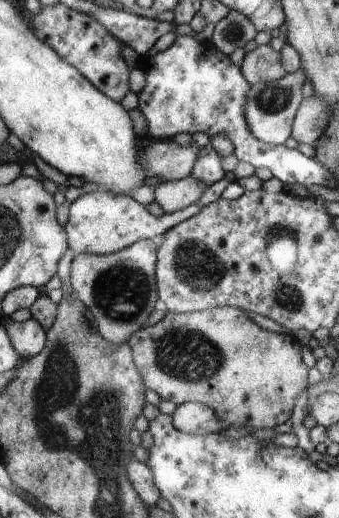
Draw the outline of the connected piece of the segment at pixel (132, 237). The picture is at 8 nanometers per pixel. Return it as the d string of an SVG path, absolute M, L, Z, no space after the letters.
M106 189L81 195L70 205L70 218L66 223L66 233L69 234L69 247L77 254L109 255L127 249L139 240L148 240L156 235L170 232L182 221L197 215L201 211L199 203L191 204L185 209L154 217L146 211L144 205L130 199L128 194L116 194Z

